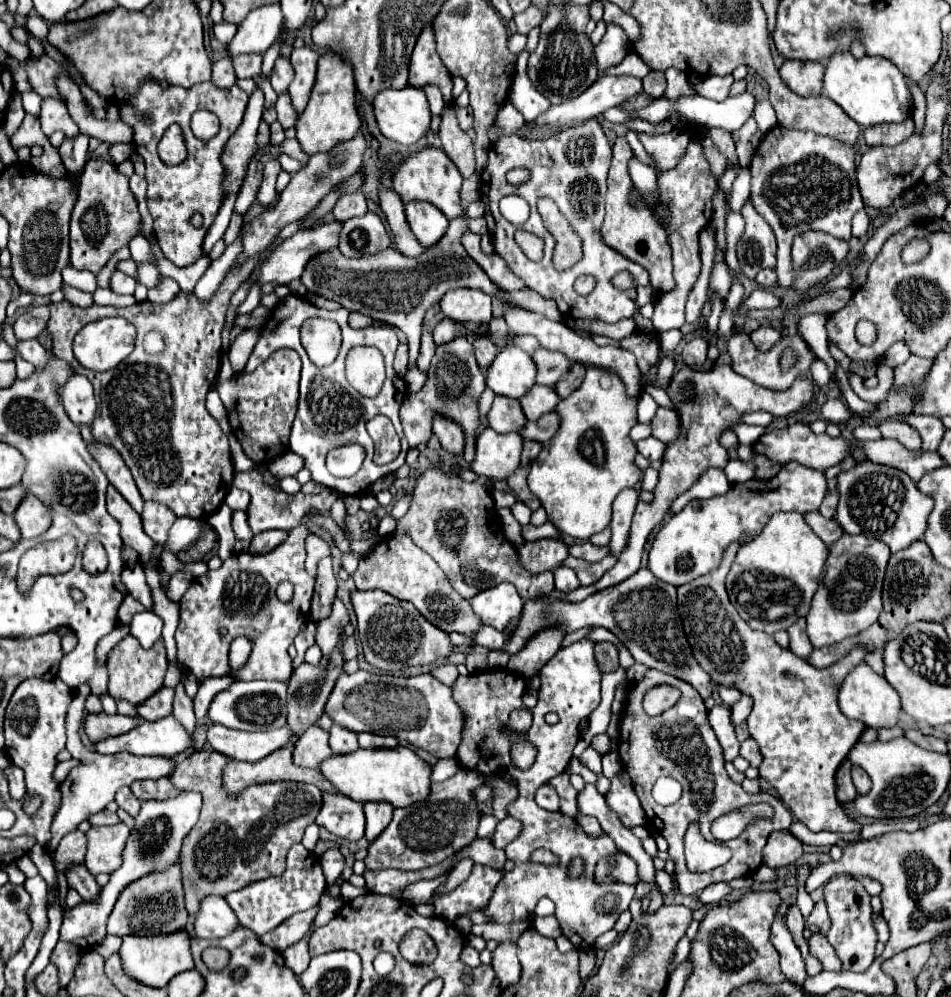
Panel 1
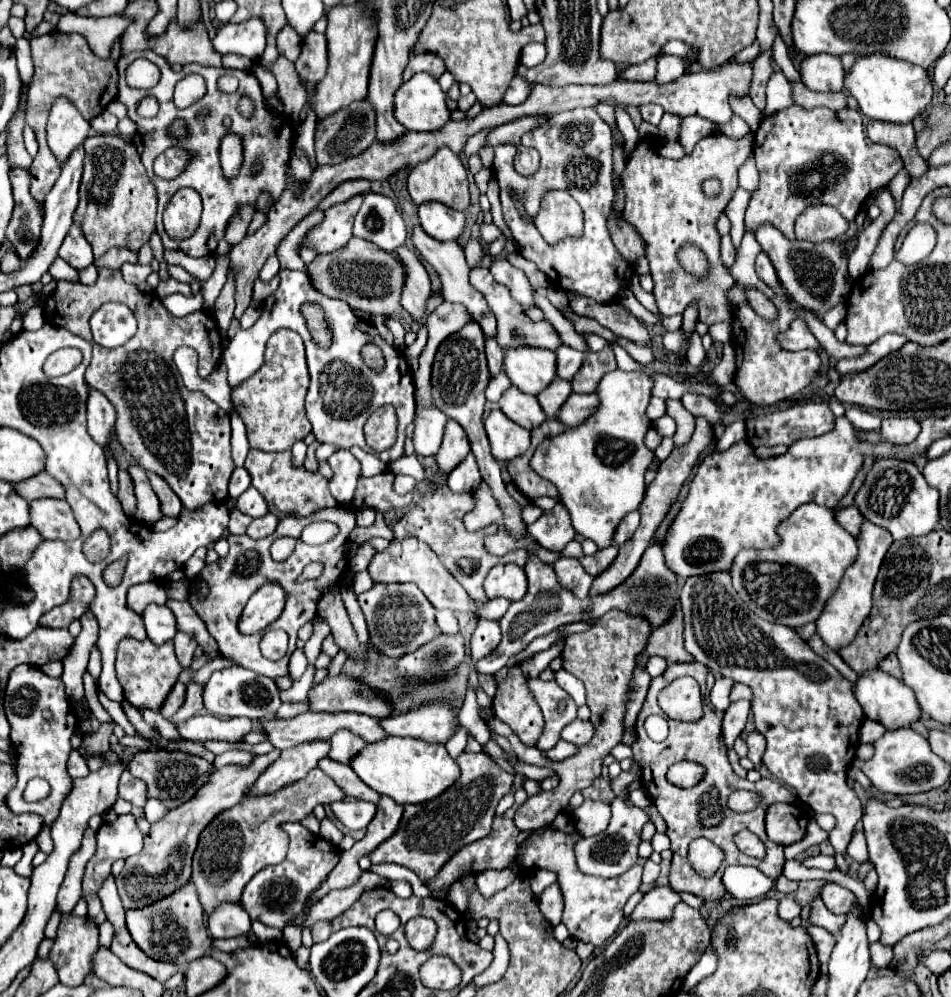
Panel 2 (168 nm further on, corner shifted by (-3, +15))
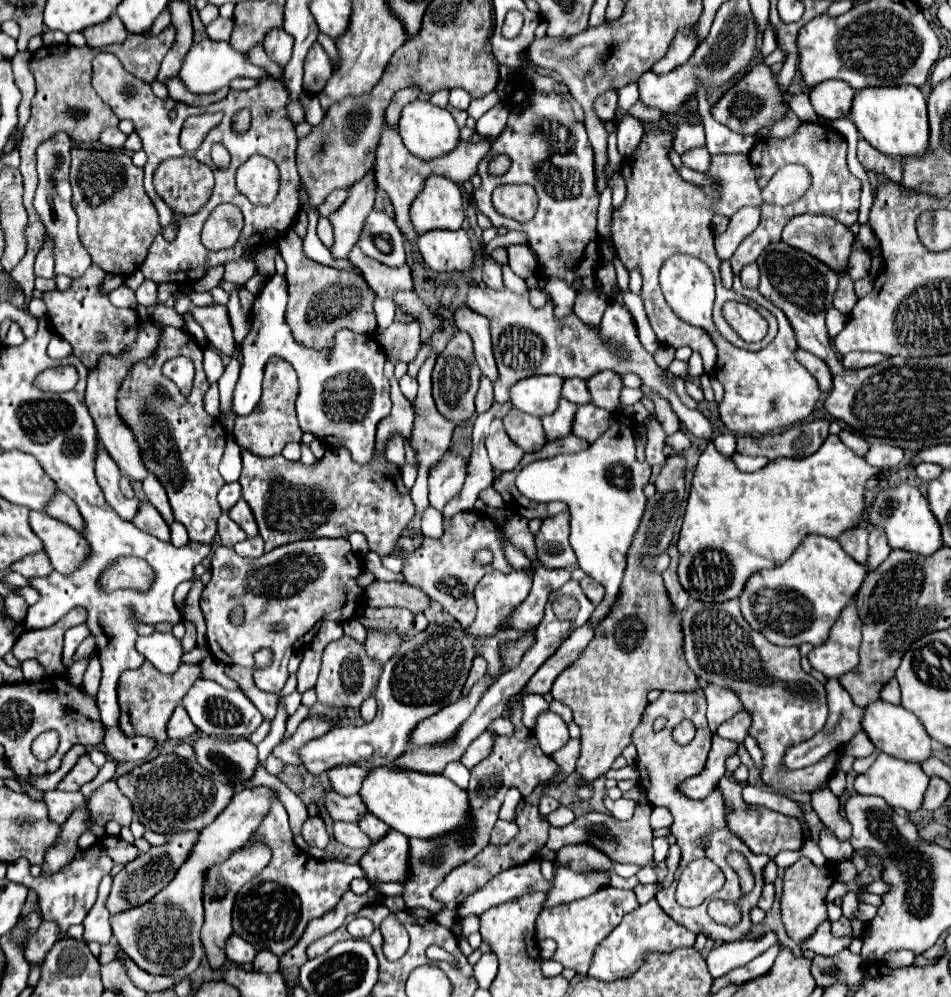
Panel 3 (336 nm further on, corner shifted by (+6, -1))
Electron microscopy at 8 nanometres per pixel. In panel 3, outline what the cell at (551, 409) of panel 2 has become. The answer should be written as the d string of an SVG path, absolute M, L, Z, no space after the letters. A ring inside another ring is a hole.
M560 400L560 408L552 416L542 416L542 426L548 436L548 440L558 440L568 434L572 434L572 422L576 414L576 404L568 400Z

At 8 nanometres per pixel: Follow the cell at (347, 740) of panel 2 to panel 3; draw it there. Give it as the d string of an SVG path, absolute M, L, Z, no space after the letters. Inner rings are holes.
M344 766L344 768L332 768L332 772L328 772L328 778L332 782L332 788L340 796L352 796L352 794L360 792L366 774L368 772L364 772L364 768Z

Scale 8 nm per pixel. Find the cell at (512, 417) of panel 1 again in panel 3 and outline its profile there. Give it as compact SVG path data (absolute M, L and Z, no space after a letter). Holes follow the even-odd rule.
M510 410L504 418L504 428L508 436L526 452L538 452L546 444L546 434L540 418L528 416L520 410Z

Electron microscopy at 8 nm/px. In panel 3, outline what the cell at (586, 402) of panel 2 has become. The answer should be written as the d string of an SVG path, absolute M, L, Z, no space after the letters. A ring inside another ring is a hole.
M594 404L578 406L576 412L576 424L574 424L574 436L588 440L590 444L598 440L608 428L612 426L612 414L608 410L602 410Z

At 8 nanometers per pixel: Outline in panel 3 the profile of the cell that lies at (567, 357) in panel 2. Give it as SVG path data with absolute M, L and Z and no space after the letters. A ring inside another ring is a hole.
M564 380L564 398L574 404L590 404L590 392L584 380Z

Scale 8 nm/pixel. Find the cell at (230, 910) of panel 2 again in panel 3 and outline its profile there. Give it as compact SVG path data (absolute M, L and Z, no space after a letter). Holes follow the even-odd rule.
M230 936L226 944L226 952L228 952L228 960L236 962L238 966L252 964L256 958L256 950L252 948L252 944L248 944L246 940L240 940L240 936Z

